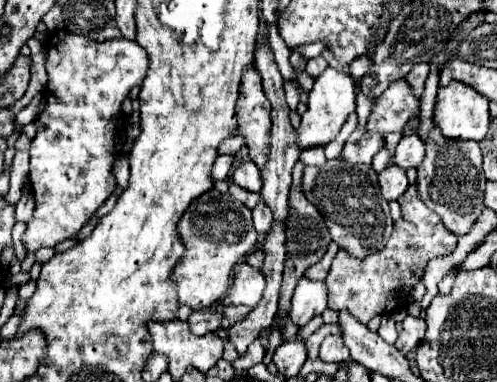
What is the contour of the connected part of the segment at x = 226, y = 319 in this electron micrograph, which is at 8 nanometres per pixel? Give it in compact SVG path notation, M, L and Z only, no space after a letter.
M218 305L216 309L214 309L216 313L220 313L222 315L222 327L230 327L230 325L234 325L236 321L242 321L244 317L248 317L248 313L250 313L250 309L244 309L244 307L224 307L224 305Z

